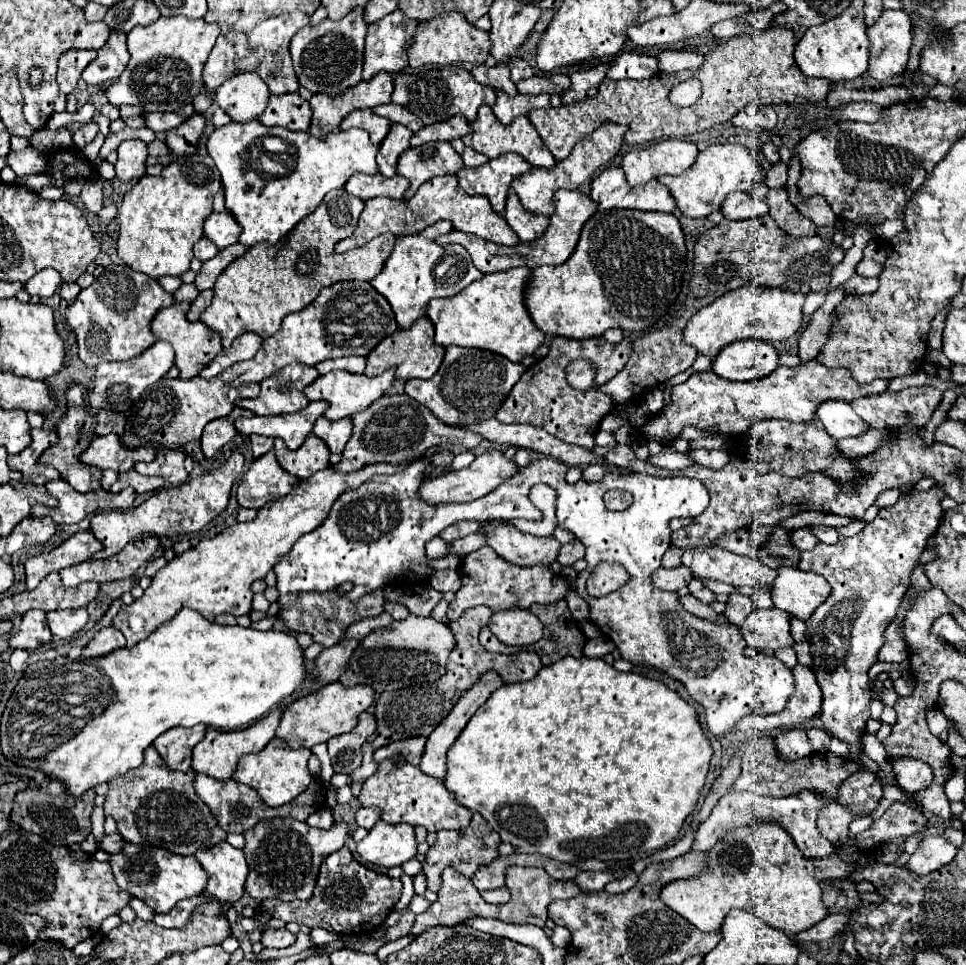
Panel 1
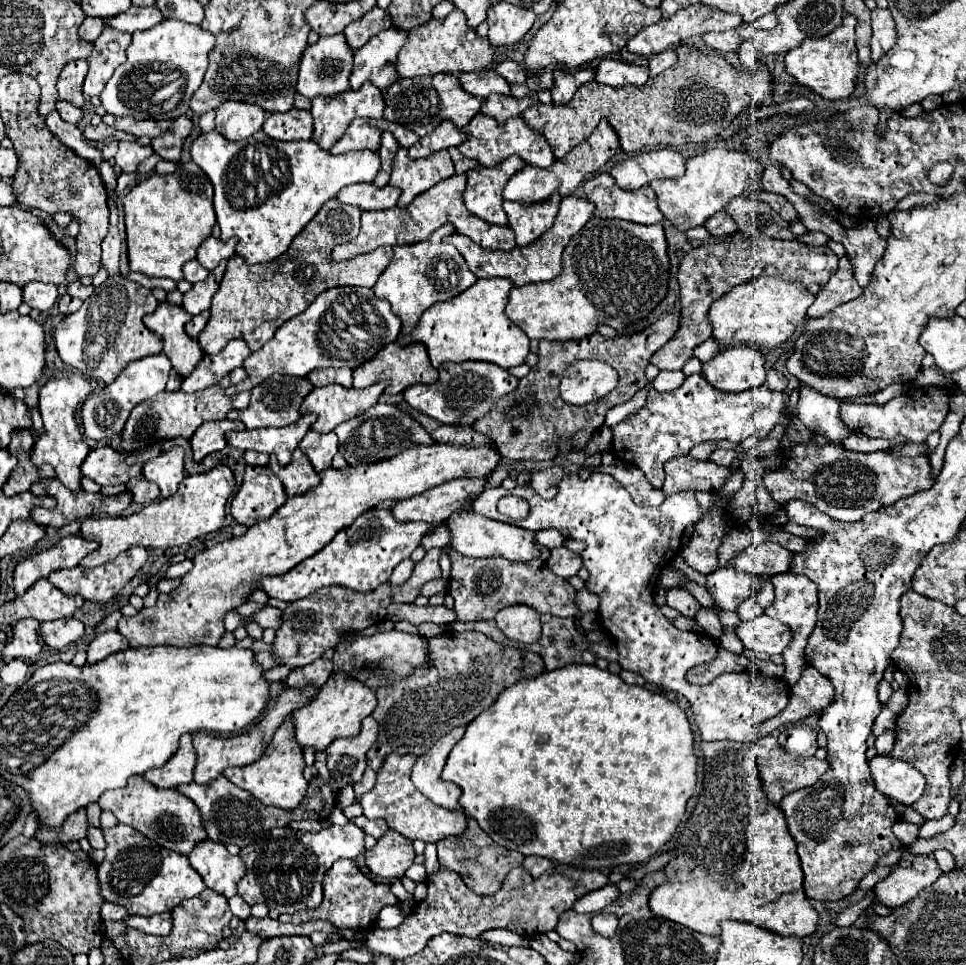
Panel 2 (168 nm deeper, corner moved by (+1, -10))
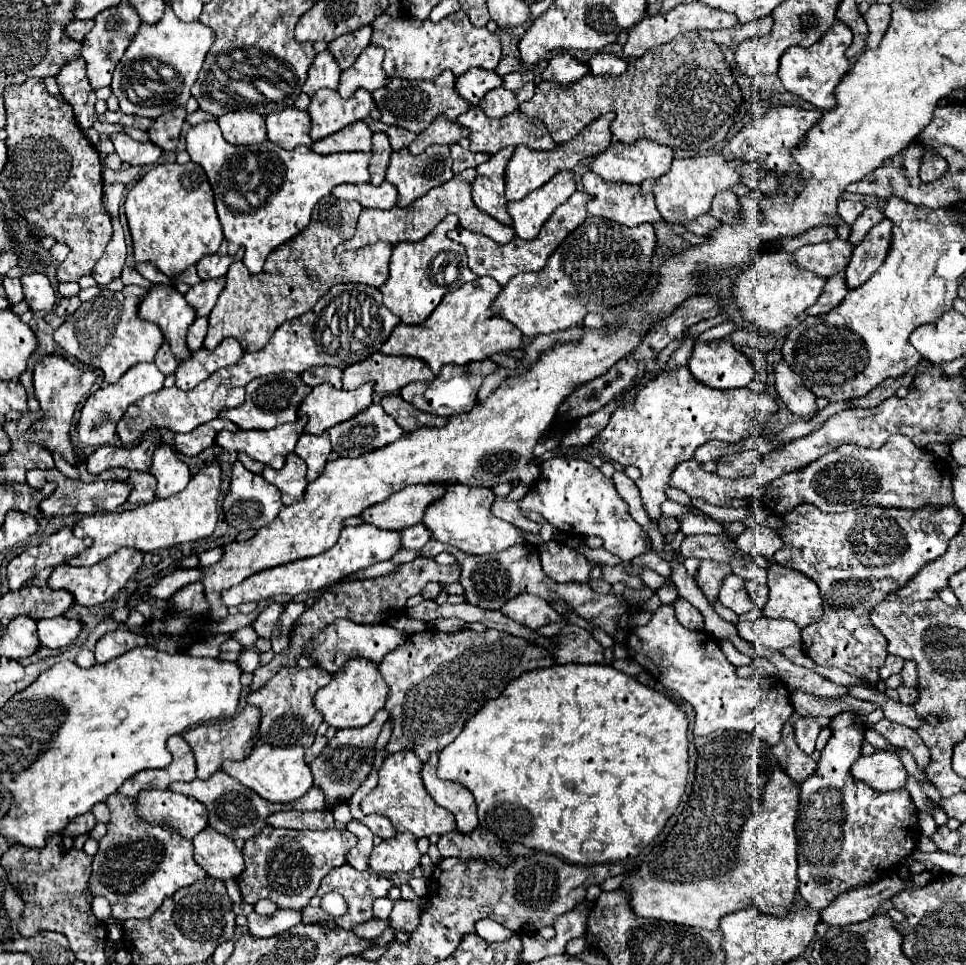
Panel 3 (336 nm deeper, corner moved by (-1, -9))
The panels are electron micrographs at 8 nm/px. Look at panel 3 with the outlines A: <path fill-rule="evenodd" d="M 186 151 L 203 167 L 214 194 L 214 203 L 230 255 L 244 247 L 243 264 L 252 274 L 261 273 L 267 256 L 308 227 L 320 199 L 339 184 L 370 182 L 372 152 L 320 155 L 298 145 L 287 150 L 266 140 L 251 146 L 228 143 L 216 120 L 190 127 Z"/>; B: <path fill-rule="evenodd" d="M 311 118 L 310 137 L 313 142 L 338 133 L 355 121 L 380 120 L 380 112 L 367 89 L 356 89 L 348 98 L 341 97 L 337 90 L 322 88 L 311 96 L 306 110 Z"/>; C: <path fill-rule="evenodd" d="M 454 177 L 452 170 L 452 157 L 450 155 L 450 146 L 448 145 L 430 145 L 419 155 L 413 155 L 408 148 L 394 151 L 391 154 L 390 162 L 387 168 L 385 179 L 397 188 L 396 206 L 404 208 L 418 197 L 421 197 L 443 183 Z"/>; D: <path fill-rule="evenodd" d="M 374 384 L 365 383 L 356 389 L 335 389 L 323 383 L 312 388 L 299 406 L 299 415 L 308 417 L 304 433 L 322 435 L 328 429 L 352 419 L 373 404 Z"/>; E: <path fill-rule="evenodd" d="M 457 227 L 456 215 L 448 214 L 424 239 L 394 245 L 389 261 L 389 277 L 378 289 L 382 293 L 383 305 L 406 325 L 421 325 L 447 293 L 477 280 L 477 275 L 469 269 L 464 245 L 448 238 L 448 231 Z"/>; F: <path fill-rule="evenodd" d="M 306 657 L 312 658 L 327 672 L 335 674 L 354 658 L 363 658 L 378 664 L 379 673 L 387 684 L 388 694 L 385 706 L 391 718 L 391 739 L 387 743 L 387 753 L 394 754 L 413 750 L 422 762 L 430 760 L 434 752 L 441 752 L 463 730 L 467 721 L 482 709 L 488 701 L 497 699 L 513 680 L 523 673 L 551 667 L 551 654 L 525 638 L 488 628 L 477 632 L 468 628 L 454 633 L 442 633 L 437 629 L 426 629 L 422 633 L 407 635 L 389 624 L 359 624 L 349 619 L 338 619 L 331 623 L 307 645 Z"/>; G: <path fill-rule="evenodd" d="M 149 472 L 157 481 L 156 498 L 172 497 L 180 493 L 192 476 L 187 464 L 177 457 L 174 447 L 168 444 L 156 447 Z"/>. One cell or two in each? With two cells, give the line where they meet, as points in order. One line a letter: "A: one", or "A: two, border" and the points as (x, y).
A: one
B: one
C: one
D: one
E: one
F: two, border (407, 635), (400, 644), (377, 663)
G: one

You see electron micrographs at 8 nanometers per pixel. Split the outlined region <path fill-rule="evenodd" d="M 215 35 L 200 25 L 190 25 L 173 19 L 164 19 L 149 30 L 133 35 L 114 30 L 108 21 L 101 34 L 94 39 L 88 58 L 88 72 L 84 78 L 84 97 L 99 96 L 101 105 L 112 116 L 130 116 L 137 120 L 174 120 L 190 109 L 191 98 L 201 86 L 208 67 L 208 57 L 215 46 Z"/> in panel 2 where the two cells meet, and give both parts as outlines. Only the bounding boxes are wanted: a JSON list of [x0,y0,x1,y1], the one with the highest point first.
[[99,19,215,120],[83,21,132,97]]

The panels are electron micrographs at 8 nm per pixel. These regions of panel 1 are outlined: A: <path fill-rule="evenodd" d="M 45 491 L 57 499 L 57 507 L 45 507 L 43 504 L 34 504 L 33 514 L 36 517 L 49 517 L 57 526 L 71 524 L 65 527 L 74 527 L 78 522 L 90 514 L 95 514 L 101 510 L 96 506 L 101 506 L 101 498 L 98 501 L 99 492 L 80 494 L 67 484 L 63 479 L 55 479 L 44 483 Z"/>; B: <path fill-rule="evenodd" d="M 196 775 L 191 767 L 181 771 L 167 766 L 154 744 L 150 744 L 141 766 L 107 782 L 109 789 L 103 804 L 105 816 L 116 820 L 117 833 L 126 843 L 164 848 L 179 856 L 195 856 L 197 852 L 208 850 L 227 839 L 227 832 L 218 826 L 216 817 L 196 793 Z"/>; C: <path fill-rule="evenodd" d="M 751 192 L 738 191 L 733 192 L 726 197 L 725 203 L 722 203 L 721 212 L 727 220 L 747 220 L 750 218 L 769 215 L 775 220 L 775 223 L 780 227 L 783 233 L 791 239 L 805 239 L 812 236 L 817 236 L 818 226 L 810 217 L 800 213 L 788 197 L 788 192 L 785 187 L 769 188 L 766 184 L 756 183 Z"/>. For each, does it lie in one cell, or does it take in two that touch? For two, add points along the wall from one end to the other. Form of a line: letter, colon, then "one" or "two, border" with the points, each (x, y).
A: one
B: one
C: two, border (751, 193), (765, 203), (769, 214)

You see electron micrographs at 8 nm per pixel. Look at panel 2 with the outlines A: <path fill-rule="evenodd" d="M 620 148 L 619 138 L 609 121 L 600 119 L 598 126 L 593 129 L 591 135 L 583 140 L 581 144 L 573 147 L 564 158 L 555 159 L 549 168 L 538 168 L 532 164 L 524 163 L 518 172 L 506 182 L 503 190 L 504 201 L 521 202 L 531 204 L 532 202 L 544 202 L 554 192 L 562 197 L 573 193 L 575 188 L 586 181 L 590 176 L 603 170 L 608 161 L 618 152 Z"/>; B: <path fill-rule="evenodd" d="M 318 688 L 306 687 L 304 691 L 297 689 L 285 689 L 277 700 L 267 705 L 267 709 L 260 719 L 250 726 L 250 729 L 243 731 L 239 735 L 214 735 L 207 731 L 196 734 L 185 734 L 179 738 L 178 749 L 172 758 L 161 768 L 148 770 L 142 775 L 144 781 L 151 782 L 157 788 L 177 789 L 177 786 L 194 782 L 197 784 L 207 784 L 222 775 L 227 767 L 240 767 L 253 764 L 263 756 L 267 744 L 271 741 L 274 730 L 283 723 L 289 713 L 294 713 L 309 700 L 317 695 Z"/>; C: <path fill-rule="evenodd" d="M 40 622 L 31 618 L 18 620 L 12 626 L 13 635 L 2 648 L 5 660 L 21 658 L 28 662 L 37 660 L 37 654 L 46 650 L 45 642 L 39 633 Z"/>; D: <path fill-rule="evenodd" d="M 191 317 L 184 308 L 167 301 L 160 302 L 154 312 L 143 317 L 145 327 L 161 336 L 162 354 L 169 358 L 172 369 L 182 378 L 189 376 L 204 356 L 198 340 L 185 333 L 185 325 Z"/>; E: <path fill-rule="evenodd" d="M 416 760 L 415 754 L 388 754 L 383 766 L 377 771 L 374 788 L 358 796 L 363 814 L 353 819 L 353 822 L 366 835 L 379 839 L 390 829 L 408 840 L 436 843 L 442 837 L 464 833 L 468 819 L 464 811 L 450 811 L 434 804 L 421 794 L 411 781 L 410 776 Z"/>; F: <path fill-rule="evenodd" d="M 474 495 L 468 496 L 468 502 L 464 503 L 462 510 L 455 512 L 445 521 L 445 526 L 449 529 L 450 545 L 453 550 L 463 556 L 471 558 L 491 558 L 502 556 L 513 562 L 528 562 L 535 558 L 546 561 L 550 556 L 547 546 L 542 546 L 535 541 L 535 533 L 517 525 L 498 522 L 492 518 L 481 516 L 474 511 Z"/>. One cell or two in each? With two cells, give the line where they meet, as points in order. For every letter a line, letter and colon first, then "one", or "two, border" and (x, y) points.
A: one
B: two, border (192, 735), (191, 743), (195, 752), (194, 780)
C: one
D: one
E: two, border (362, 816), (382, 818), (389, 828)
F: one

